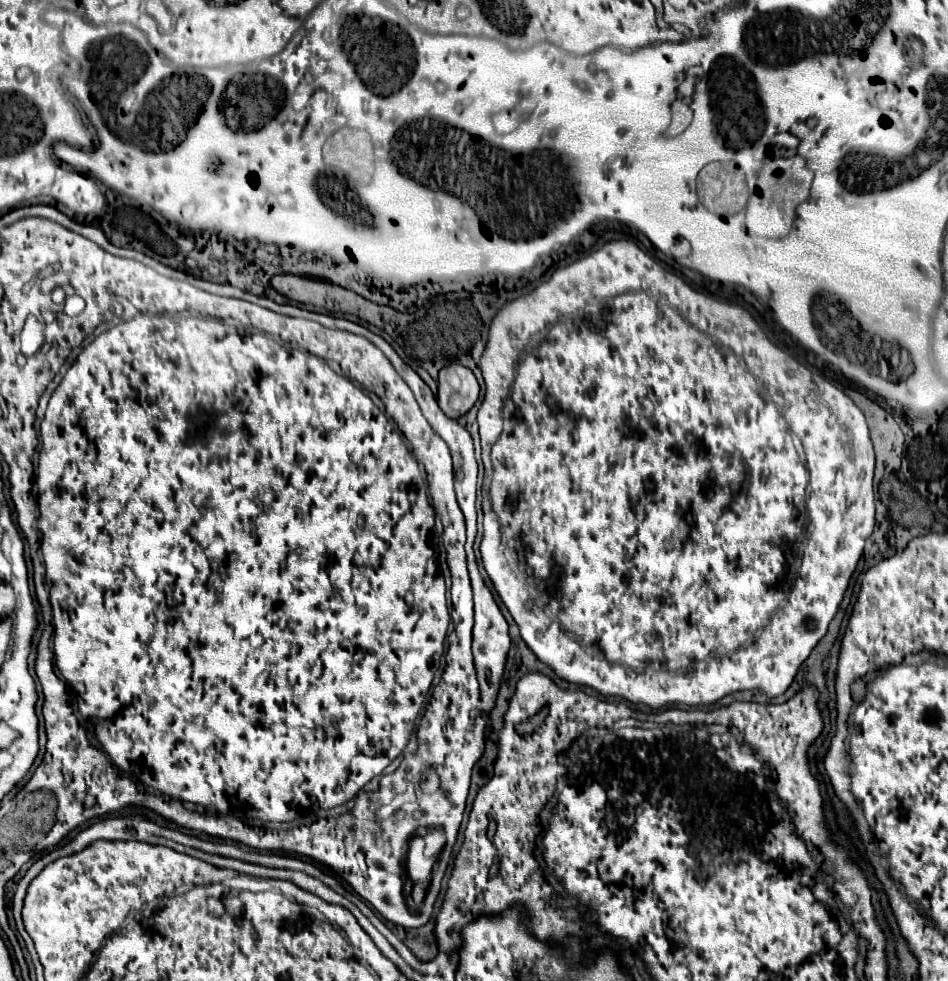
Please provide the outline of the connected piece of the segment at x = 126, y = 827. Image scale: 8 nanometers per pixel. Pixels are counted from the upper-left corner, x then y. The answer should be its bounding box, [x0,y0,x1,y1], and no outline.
[13,816,149,956]

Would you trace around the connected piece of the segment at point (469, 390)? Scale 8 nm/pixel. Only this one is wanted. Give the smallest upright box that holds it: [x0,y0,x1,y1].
[437,364,479,418]

